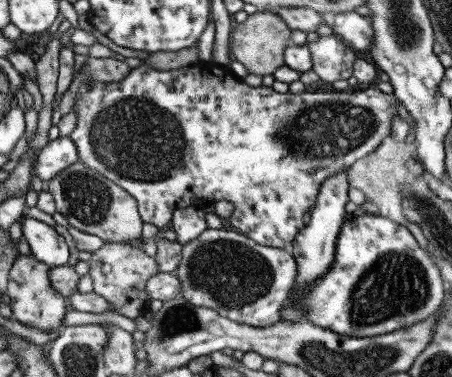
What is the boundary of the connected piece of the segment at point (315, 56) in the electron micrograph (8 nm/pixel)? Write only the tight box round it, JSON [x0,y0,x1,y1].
[306,34,361,83]

